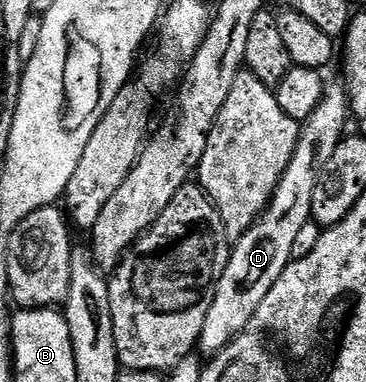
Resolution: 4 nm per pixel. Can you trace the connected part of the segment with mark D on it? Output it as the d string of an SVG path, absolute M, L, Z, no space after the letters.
M327 84L319 105L301 126L296 151L276 191L270 197L270 206L243 237L233 242L224 275L220 275L220 283L216 287L216 299L212 299L208 319L204 319L204 331L198 340L198 349L201 352L215 355L228 347L230 340L240 335L252 315L256 315L256 307L264 303L264 295L272 291L272 283L280 279L280 275L290 264L295 236L305 224L312 221L312 191L316 191L320 171L324 163L332 159L332 151L336 151L336 147L342 142L347 132L346 117L348 121L350 116L347 90L343 86L341 89L338 85Z

